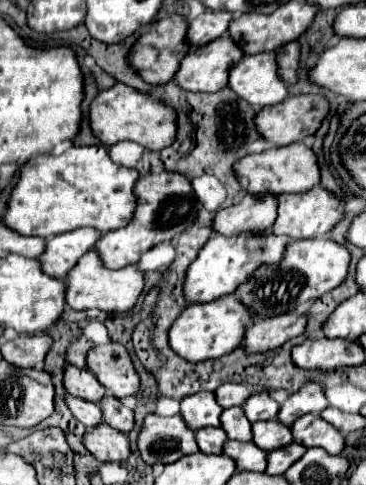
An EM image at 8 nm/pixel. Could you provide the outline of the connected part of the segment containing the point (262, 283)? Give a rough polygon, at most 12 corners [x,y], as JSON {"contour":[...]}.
{"contour":[[290,241],[278,265],[234,291],[258,317],[276,317],[338,287],[346,247]]}

